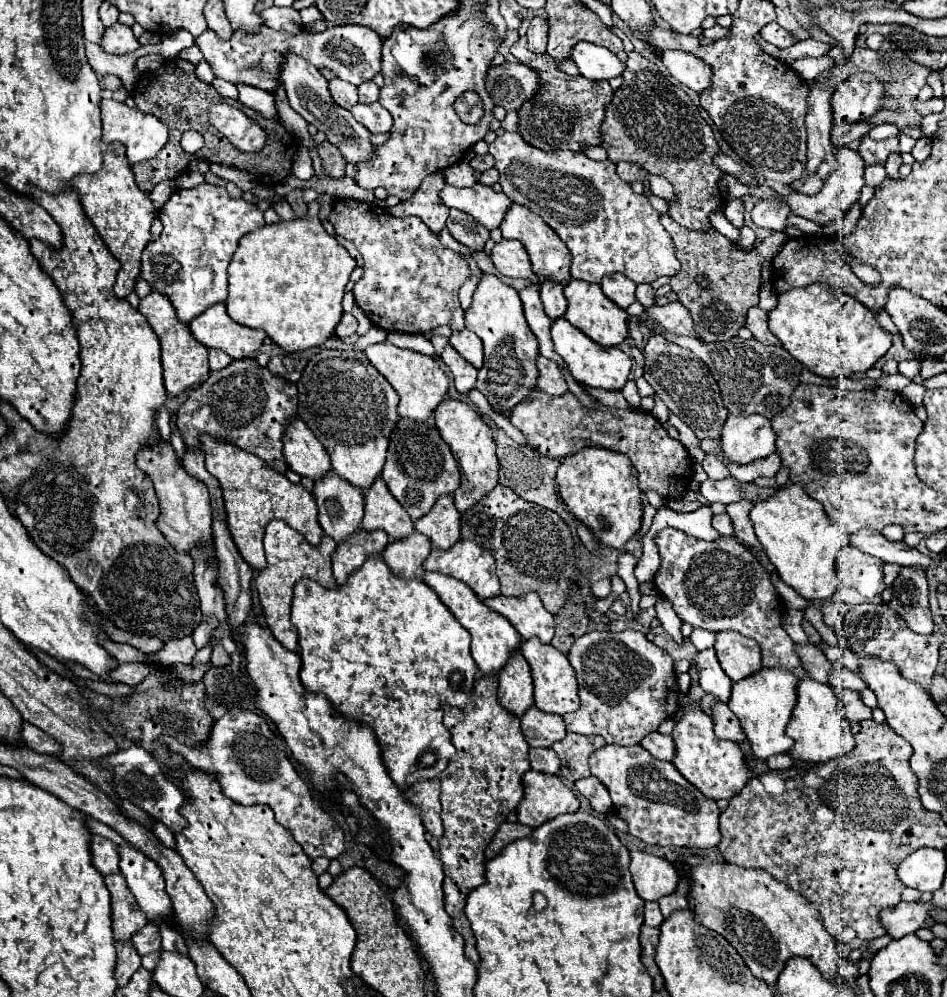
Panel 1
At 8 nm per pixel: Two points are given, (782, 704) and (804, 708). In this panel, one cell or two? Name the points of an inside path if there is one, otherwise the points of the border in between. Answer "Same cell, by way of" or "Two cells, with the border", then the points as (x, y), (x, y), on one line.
Two cells, with the border (789, 752), (793, 745), (795, 745), (795, 740), (787, 735), (786, 728), (791, 720), (791, 713), (797, 700), (796, 688), (799, 675)

